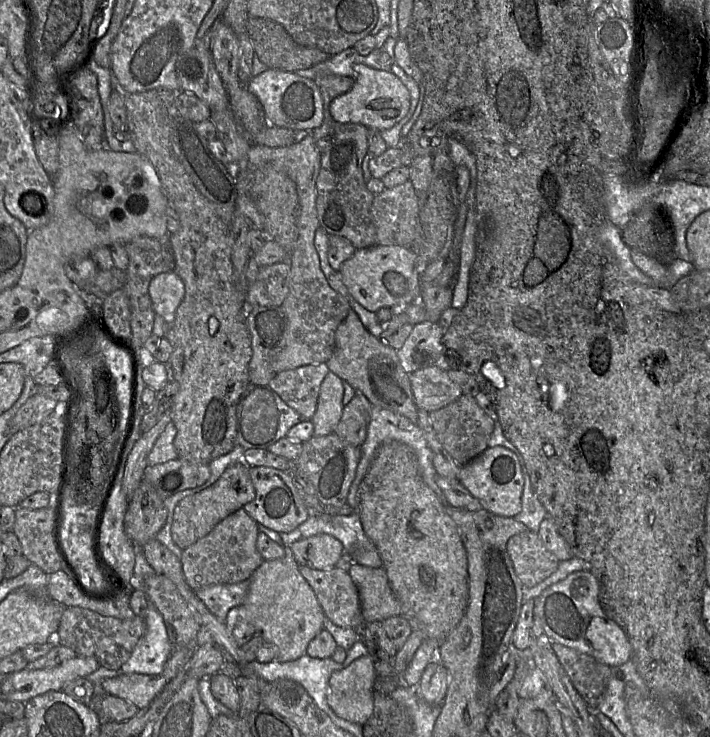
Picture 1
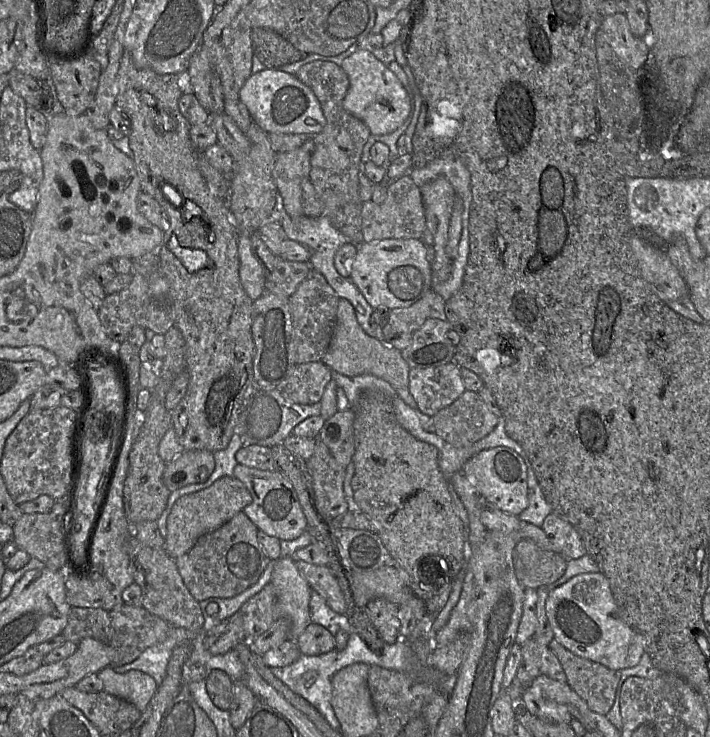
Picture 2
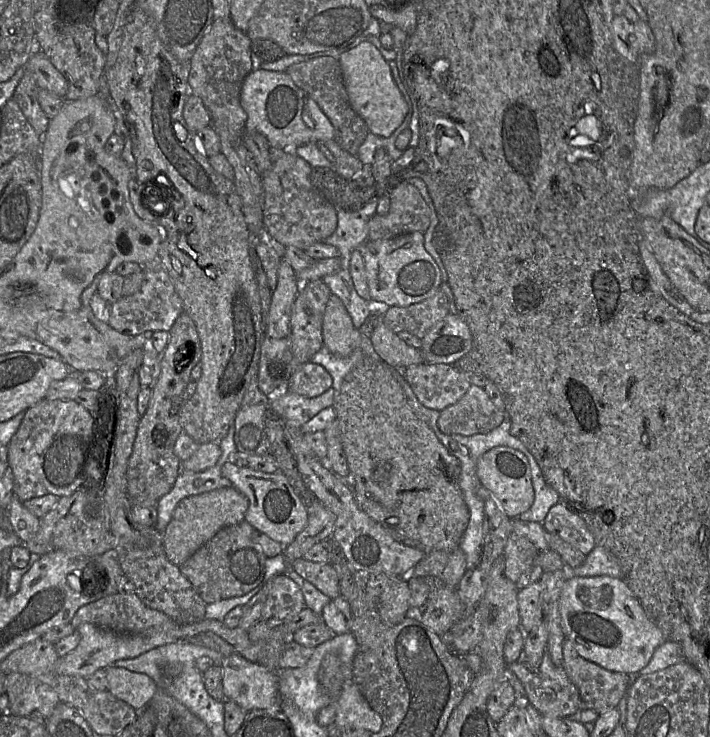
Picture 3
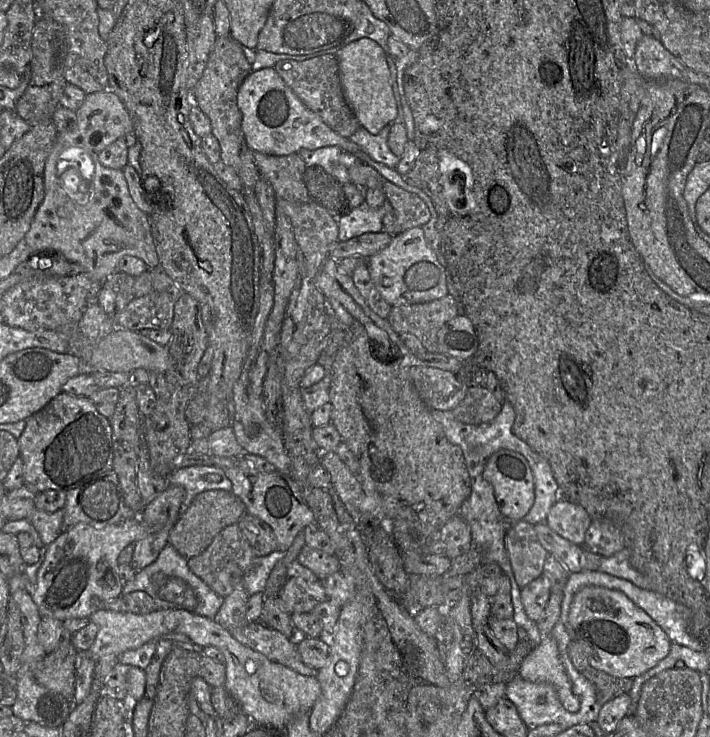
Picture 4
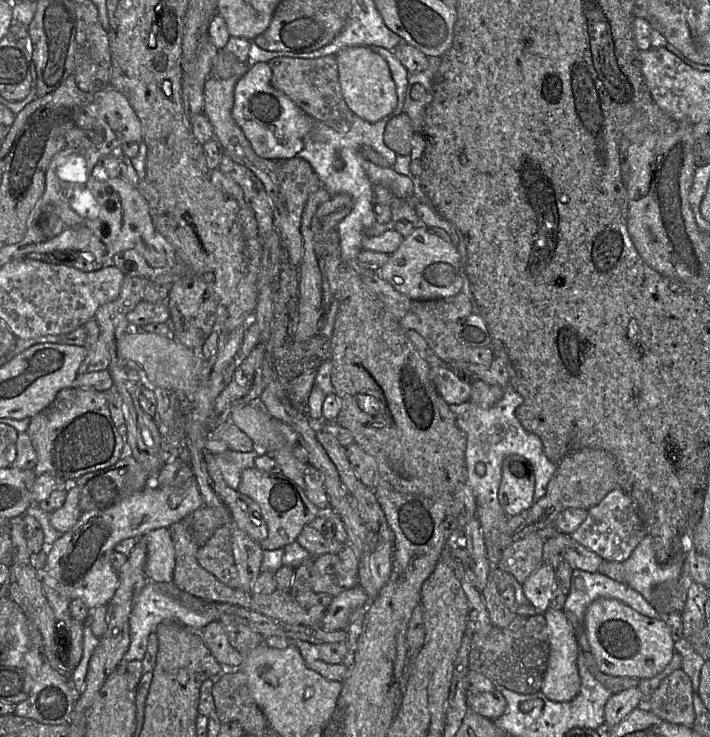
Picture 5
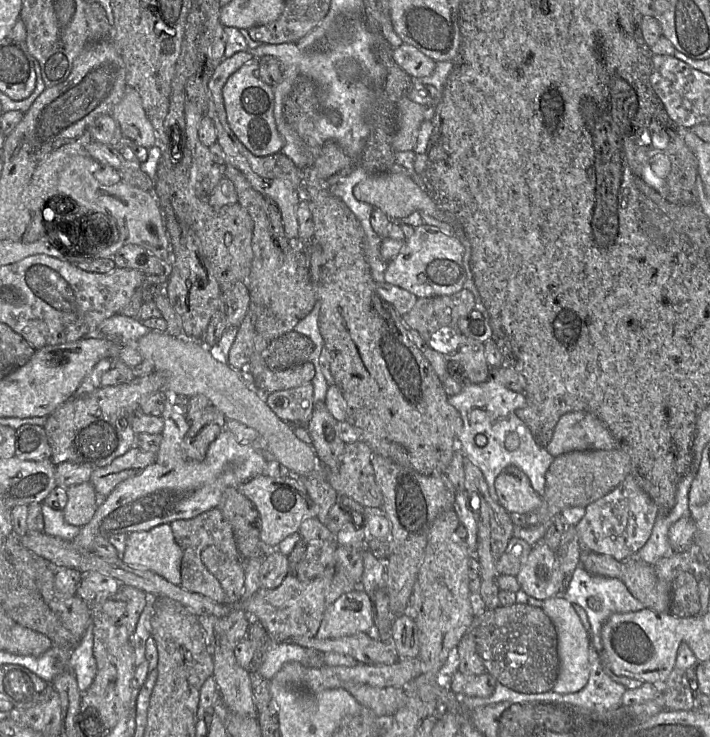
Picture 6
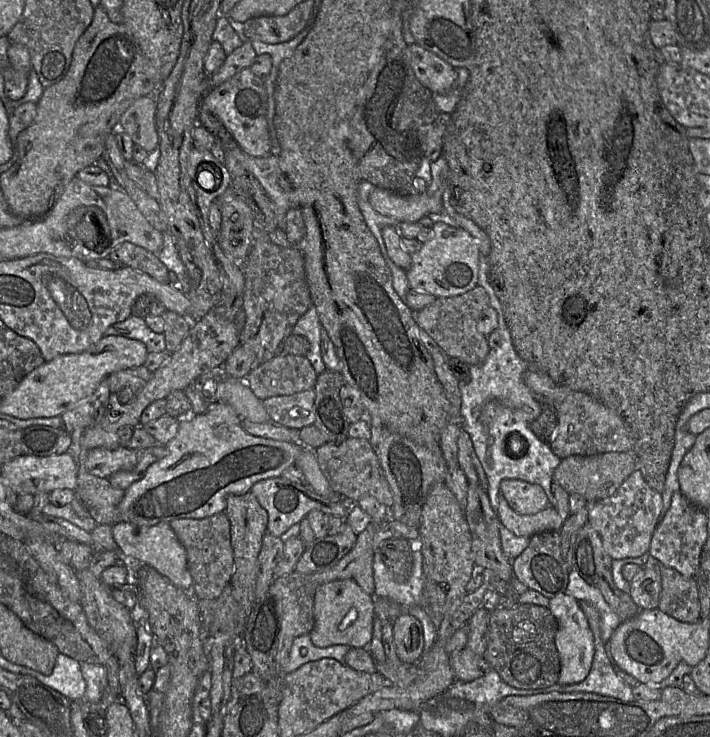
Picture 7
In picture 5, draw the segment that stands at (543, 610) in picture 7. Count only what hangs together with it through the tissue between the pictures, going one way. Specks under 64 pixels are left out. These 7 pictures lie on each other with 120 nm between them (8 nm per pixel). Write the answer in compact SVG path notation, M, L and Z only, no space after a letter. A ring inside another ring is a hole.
M544 614L516 615L506 628L494 626L487 634L472 634L469 670L482 673L497 686L522 694L534 694L541 691L549 655L549 632Z

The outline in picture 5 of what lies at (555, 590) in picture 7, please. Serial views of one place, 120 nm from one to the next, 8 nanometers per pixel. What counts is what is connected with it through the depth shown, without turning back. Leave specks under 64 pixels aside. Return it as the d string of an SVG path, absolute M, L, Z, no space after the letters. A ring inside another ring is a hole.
M544 562L522 583L522 589L537 613L544 614L550 607L555 586L556 570Z

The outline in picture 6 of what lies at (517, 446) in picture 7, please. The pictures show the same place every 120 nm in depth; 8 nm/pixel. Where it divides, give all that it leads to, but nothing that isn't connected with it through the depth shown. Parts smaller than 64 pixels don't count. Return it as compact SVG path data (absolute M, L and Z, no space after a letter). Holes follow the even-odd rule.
M490 376L481 384L463 384L461 392L450 396L448 402L459 412L461 418L458 450L481 470L491 499L498 502L495 479L508 466L520 468L529 478L532 488L543 497L546 472L555 458L546 448L536 443L529 428L516 415L518 409L526 406L525 395L507 389ZM477 435L486 437L485 446L476 444Z

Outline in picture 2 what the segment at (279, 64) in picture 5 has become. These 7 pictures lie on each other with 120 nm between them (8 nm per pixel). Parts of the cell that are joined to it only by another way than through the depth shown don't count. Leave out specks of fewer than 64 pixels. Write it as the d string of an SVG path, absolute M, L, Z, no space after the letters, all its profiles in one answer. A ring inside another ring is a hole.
M315 60L303 65L295 76L313 91L326 118L323 130L313 137L314 151L309 174L323 205L322 216L327 217L349 242L360 245L364 242L362 233L364 202L359 194L359 172L363 149L371 132L362 120L348 113L343 107L350 81L341 66L334 62Z

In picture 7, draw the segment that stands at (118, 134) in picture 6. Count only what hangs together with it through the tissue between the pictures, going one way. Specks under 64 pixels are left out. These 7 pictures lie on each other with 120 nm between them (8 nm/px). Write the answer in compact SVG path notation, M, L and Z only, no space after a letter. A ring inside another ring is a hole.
M143 96L134 101L120 118L117 130L126 132L134 144L151 153L159 146L156 126L155 96Z

